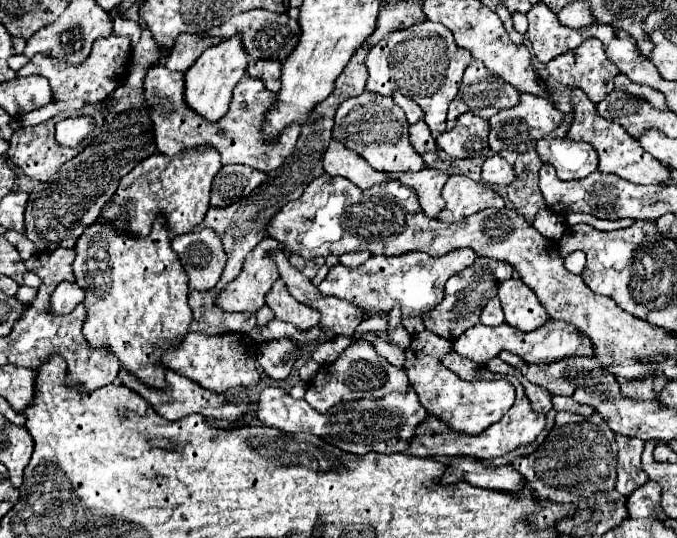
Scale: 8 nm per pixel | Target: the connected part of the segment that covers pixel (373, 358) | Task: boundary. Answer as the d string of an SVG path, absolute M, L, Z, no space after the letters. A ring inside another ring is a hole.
M361 339L355 345L349 345L337 361L325 363L319 367L317 375L311 379L309 389L305 393L305 401L319 413L325 413L329 407L353 399L381 399L393 391L405 393L409 387L407 375L403 369L391 365L385 357L381 357L373 343Z

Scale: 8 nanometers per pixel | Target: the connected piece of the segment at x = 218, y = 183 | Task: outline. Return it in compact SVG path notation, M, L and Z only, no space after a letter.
M223 165L213 179L211 205L223 207L259 187L267 179L267 173L251 169L247 165Z

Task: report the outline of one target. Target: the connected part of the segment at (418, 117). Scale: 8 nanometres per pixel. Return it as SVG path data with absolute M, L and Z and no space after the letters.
M393 93L393 101L405 111L405 117L409 123L417 123L417 121L423 121L425 119L425 113L419 109L419 105L415 101L411 101L409 97L401 95L401 93Z

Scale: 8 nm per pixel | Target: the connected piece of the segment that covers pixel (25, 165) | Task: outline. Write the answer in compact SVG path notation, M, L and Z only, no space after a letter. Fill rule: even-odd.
M61 113L61 115L57 115L57 117L51 117L51 119L47 119L47 121L43 121L43 123L39 123L39 125L35 125L35 127L21 127L21 129L17 129L15 133L13 133L13 137L11 137L11 147L9 147L9 151L7 151L7 155L9 155L9 159L19 167L19 169L23 169L25 171L25 175L29 175L31 179L35 179L35 181L47 181L53 173L57 173L59 171L59 167L65 163L65 161L69 161L69 159L73 159L75 155L79 155L81 153L81 149L83 149L83 145L79 145L79 149L67 149L67 147L59 147L59 143L55 141L55 123L57 121L61 121L65 115Z

